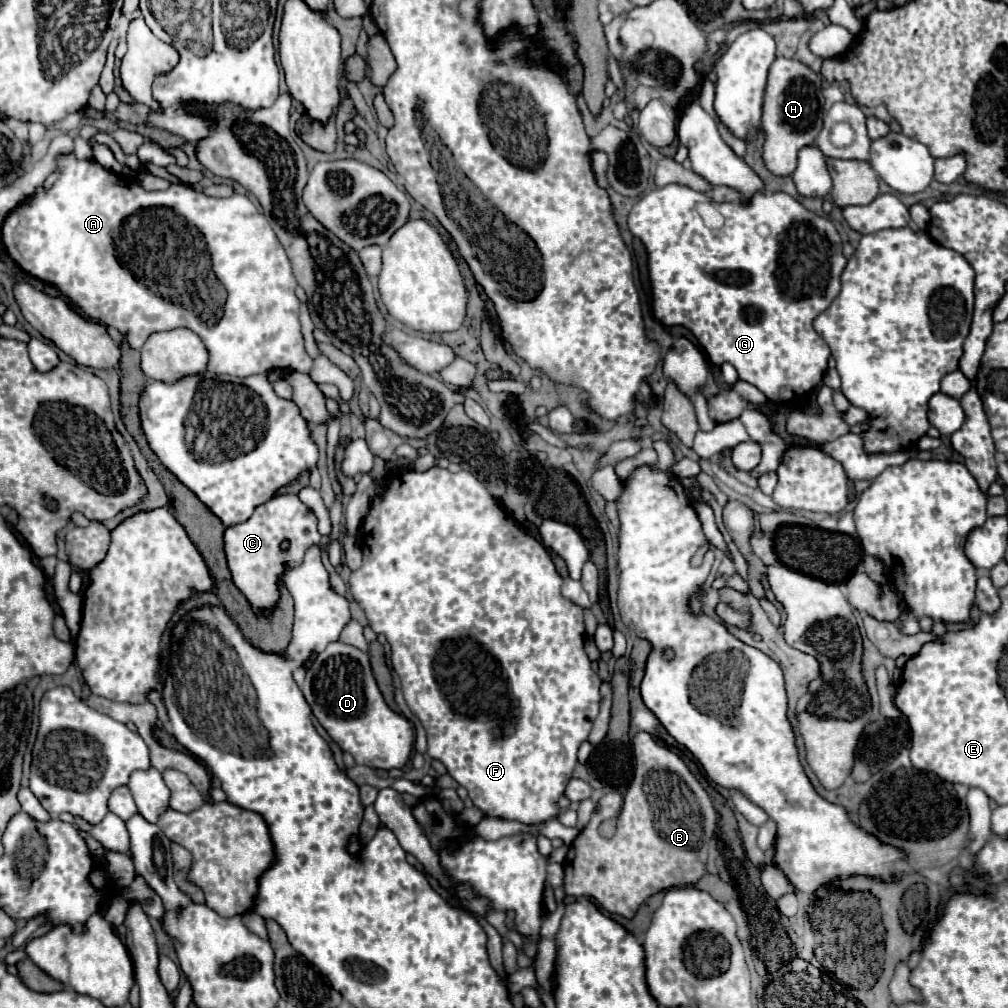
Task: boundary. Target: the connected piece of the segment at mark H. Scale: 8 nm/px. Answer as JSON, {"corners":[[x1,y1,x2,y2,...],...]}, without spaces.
{"corners":[[778,57,770,71,768,71,768,83,764,91,764,103,762,103,762,119,760,129,764,133,764,145,762,145,762,159,770,173,778,177,788,177,796,169,796,157,798,151,806,145,812,145,822,129,822,77,814,73,810,67,796,59]]}

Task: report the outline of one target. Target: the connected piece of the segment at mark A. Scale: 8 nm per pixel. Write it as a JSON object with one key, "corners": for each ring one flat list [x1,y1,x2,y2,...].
{"corners":[[60,153,56,155,56,169,58,179,52,183,50,189,44,189,44,185,38,185,36,191,20,203,2,223,2,243,6,245,8,255,14,259,14,263,30,273,32,277,52,283,62,291,66,299,70,299,86,317,92,321,98,321,102,325,112,325,120,333,126,333,126,339,130,347,140,349,142,341,152,331,166,331,176,327,188,327,192,329,204,343,208,351,208,371,214,373,226,373,236,377,248,377,252,373,266,373,272,369,302,369,302,373,310,373,312,359,304,351,304,339,300,333,300,321,298,321,298,307,300,301,294,295,296,289,296,277,290,269,290,261,286,257,286,251,282,249,278,237,270,229,270,223,266,217,254,207,254,203,246,195,234,193,232,197,208,197,204,193,198,193,194,189,186,189,182,185,170,185,166,191,146,191,140,183,132,177,116,175,108,169,104,169,94,159,76,159,74,153]]}

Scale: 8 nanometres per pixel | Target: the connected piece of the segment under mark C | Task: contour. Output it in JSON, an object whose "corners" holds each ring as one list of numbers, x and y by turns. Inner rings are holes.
{"corners":[[274,495,268,503,260,505,248,521,226,529,226,557,234,583,258,609,270,609,270,601,274,601,274,593,278,593,278,589,274,589,274,577,282,577,284,565,298,565,310,545,320,545,322,535,316,523,316,515,296,495],[282,539,290,541,288,551,280,549]]}

